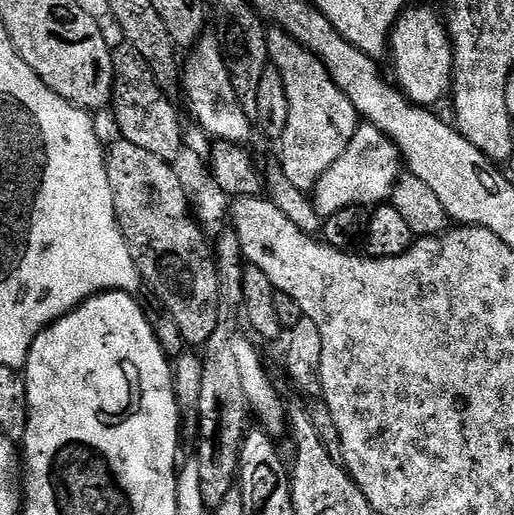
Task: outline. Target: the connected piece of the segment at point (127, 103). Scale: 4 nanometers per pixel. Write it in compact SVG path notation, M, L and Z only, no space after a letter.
M128 44L113 50L113 101L111 111L117 121L117 134L138 148L144 148L165 162L175 160L183 146L183 121L177 115L174 99L159 88L147 60Z

